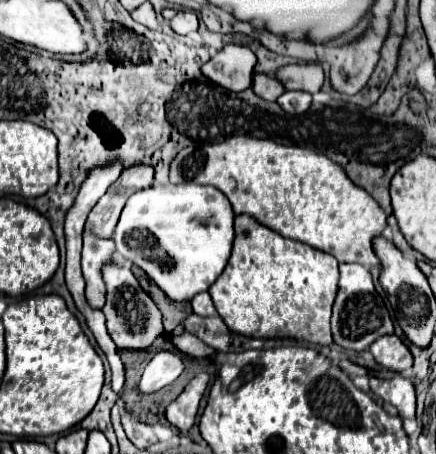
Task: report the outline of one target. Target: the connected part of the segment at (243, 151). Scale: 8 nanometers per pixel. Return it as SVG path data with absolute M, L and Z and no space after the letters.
M230 136L218 144L188 146L170 164L170 182L196 182L212 184L222 190L236 214L250 214L258 222L276 230L292 240L306 242L318 250L330 252L338 262L358 262L362 266L380 266L380 260L372 248L374 238L386 230L386 214L378 202L360 186L356 186L336 162L308 148L284 146L274 140L262 140L252 136Z

